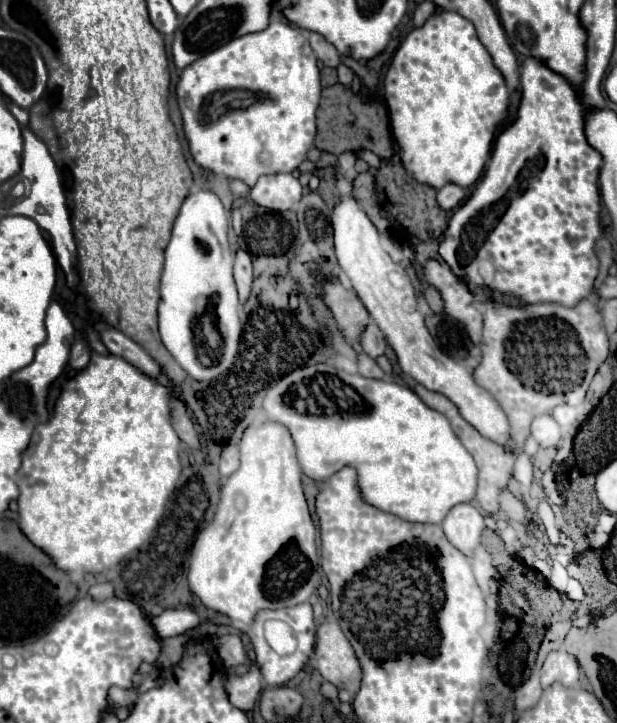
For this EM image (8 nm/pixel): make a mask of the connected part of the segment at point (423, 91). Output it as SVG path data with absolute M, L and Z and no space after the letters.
M444 10L438 16L430 16L424 26L414 28L392 58L384 80L384 98L390 112L392 134L402 152L402 166L414 180L434 190L440 190L444 184L470 188L478 182L486 168L496 130L508 116L508 88L470 20Z

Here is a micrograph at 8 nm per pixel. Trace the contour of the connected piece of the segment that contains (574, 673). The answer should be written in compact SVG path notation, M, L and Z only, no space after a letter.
M550 652L548 658L544 660L544 666L542 666L542 688L554 684L554 682L560 682L562 686L576 686L578 684L578 678L580 678L580 668L578 668L578 662L572 654L568 652Z

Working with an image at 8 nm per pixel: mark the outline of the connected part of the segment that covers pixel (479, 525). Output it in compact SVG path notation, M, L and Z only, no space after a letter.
M470 502L456 504L444 518L442 530L452 546L456 546L462 554L470 556L480 544L480 534L484 530L484 514Z

